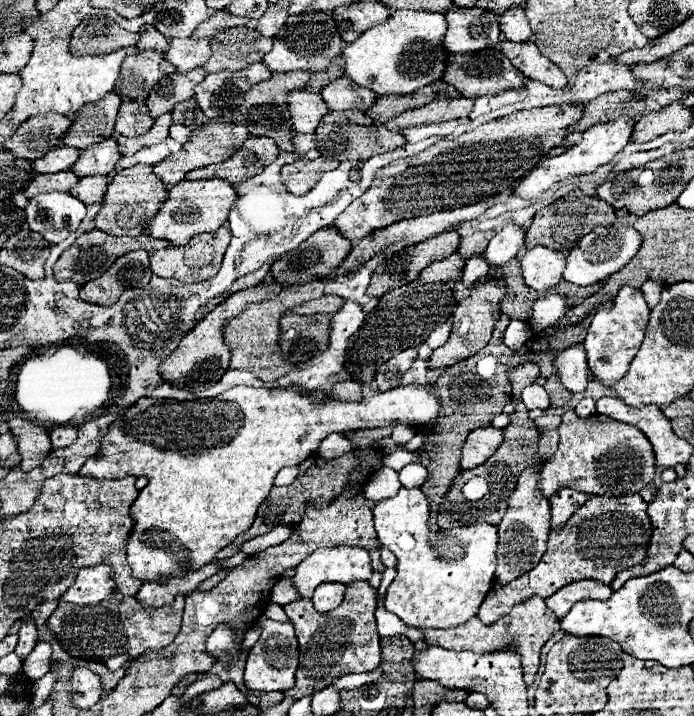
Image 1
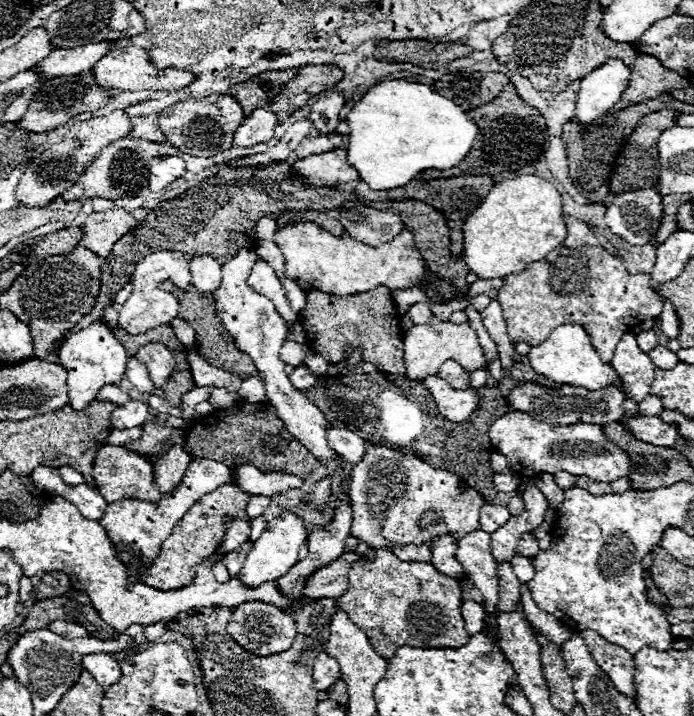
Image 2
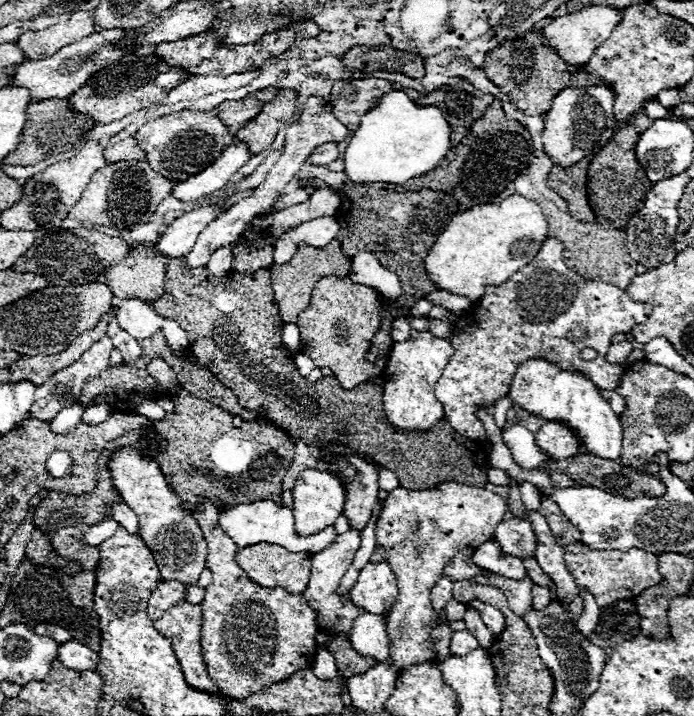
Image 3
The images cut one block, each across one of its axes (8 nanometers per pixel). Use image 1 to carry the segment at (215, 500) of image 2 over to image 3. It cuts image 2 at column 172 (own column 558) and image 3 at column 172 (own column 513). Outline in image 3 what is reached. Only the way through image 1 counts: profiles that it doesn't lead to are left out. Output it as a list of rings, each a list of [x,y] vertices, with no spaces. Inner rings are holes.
[[[160,582],[158,588],[152,592],[150,602],[148,602],[148,616],[152,620],[158,620],[164,612],[168,612],[168,608],[176,606],[180,600],[186,598],[186,586],[180,582]]]

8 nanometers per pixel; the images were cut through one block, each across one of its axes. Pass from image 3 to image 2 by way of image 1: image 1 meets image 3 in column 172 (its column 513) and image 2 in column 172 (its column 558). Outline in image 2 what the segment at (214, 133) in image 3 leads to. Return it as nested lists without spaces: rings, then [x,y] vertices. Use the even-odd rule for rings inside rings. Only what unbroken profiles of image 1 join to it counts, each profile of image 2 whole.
[[[212,94],[208,98],[192,98],[168,106],[160,112],[160,128],[166,134],[166,140],[176,148],[194,154],[194,156],[214,156],[224,152],[234,142],[234,132],[244,122],[242,106],[230,94]]]

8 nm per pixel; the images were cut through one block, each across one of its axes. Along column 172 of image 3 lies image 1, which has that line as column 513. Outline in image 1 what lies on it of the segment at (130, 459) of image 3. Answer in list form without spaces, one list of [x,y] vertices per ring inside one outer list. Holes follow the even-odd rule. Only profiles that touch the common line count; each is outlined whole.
[[[528,468],[518,478],[518,486],[508,502],[506,516],[498,524],[498,568],[496,568],[496,582],[508,584],[518,576],[530,572],[544,556],[546,542],[550,534],[550,502],[540,496],[538,490],[538,470]]]

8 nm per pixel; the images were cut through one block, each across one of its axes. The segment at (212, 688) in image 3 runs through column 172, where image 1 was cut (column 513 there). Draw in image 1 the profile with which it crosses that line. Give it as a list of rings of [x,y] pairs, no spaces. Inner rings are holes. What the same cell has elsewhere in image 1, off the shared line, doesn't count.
[[[530,596],[528,600],[516,604],[510,614],[500,618],[496,624],[482,624],[478,616],[472,620],[456,626],[456,628],[446,628],[446,630],[424,630],[426,632],[426,642],[430,646],[440,646],[446,650],[472,650],[480,654],[488,652],[498,652],[512,648],[520,654],[522,670],[524,670],[524,682],[530,686],[534,682],[534,676],[540,666],[540,650],[542,646],[560,630],[560,618],[554,616],[554,612],[546,606],[546,602],[540,596]]]

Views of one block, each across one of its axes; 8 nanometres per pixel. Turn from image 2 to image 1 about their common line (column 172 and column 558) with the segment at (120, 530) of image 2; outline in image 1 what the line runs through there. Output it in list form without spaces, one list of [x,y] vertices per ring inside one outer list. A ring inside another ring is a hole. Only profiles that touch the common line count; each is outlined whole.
[[[560,488],[554,496],[550,496],[552,508],[552,528],[562,528],[568,518],[588,500],[588,494],[576,492],[572,488]]]

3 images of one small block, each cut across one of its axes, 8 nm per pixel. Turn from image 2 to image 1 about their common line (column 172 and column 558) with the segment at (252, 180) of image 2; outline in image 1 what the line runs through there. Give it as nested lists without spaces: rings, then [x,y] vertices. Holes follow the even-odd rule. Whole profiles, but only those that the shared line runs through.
[[[574,188],[566,196],[558,198],[550,206],[544,206],[536,212],[532,226],[526,232],[526,248],[534,248],[536,244],[544,244],[552,250],[572,250],[596,224],[614,224],[614,208],[600,200],[598,196],[588,196],[582,190]]]

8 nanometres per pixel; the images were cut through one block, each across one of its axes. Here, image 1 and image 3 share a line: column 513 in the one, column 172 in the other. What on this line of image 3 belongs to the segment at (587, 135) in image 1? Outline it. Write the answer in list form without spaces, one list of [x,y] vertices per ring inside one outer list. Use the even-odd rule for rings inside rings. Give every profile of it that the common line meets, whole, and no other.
[[[232,144],[224,148],[220,158],[214,160],[204,172],[190,176],[184,182],[178,182],[172,190],[172,196],[184,202],[194,202],[198,198],[204,198],[216,190],[222,190],[228,180],[234,176],[238,168],[242,168],[250,160],[250,152],[246,144]]]

